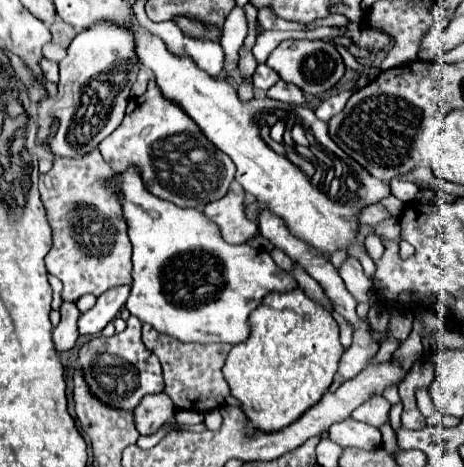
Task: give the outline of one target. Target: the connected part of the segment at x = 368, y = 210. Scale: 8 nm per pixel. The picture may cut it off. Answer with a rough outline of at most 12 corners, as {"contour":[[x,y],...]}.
{"contour":[[381,203],[369,205],[359,215],[363,225],[379,225],[385,219],[399,219],[391,215]]}

